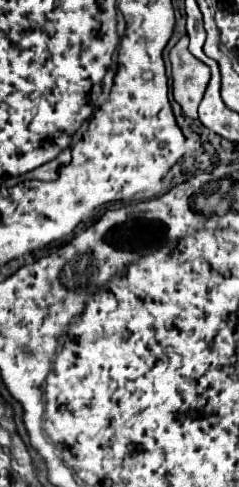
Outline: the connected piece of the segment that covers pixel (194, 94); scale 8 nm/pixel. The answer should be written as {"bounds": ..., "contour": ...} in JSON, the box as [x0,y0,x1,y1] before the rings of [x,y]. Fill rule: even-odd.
{"bounds":[169,36,209,118],"contour":[[[187,36],[179,38],[169,54],[173,66],[173,98],[185,116],[197,118],[197,106],[209,82],[209,68],[187,50],[187,44]]]}

